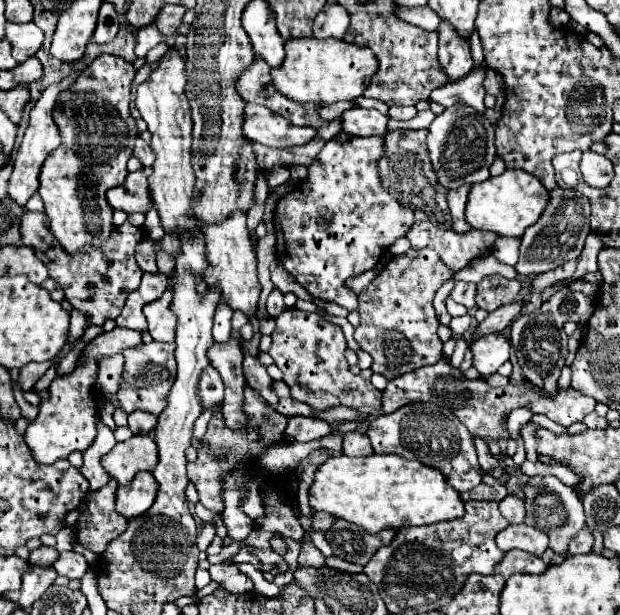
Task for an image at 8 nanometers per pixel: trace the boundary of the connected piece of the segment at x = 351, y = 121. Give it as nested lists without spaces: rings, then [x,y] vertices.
[[[352,107],[342,113],[342,131],[356,137],[384,135],[386,123],[388,123],[388,117],[376,109]]]

